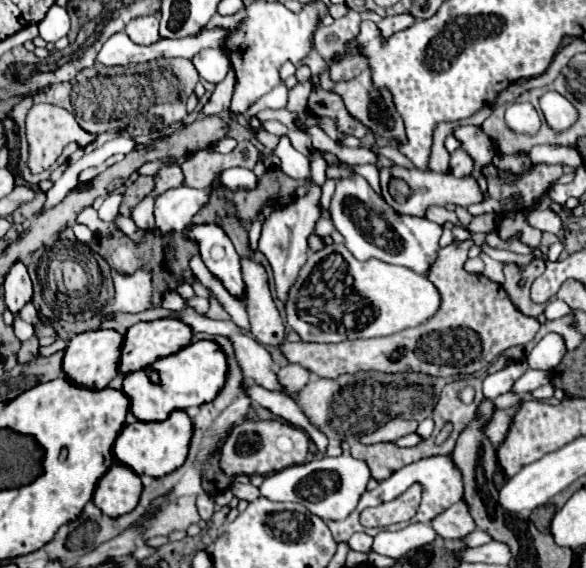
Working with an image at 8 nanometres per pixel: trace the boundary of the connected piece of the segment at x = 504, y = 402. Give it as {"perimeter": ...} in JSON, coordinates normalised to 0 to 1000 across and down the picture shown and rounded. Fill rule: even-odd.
{"perimeter":[[[870,687],[870,690],[863,690],[863,694],[852,697],[843,706],[843,713],[846,718],[862,720],[874,718],[874,715],[881,715],[881,711],[887,711],[887,708],[891,708],[891,697]]]}

